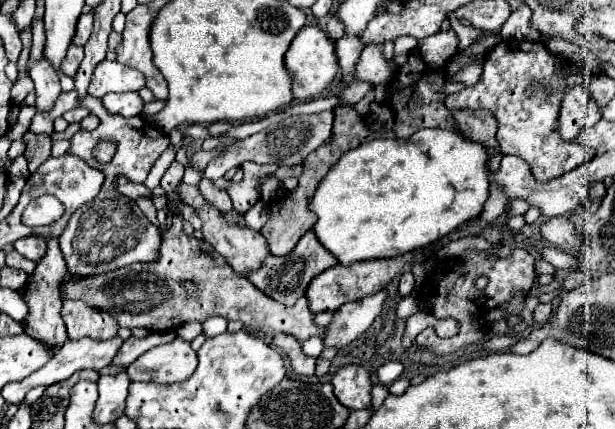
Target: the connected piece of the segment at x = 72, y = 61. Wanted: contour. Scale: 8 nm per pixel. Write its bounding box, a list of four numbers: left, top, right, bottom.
[60,45,84,77]

